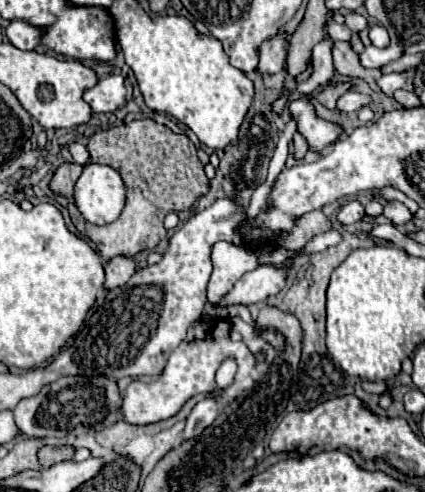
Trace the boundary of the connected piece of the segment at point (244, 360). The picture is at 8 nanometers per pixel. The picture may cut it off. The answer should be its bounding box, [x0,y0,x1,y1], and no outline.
[121,320,265,426]

